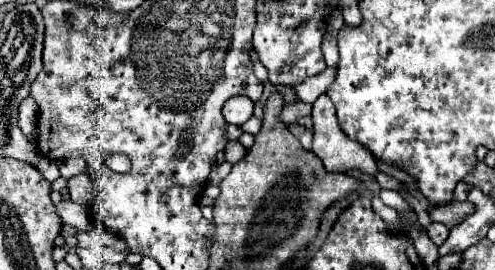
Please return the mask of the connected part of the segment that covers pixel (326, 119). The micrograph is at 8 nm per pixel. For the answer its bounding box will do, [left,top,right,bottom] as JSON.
[313,95,377,175]

